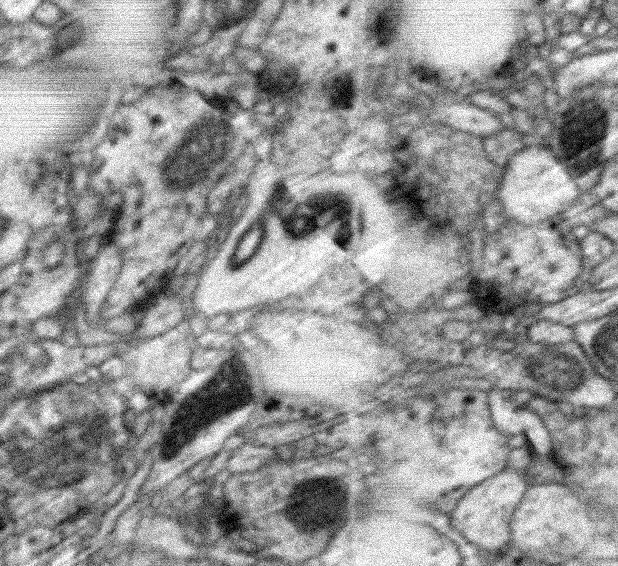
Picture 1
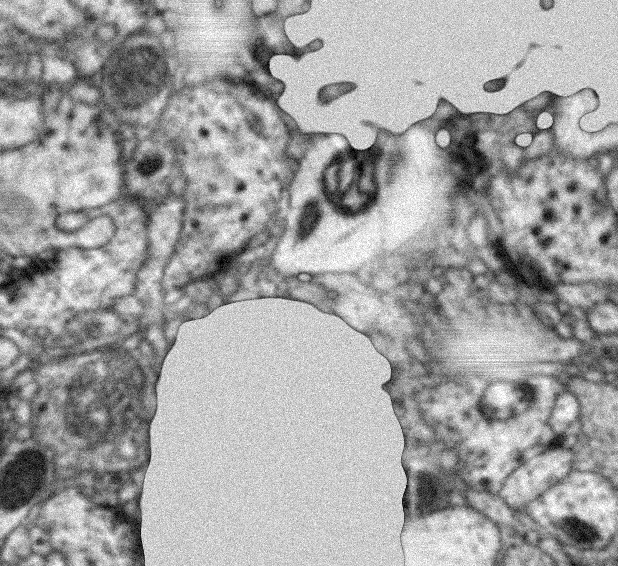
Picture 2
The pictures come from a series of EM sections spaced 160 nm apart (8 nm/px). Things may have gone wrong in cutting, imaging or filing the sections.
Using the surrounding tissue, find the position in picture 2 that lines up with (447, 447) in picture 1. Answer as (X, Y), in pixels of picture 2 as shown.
(501, 432)

